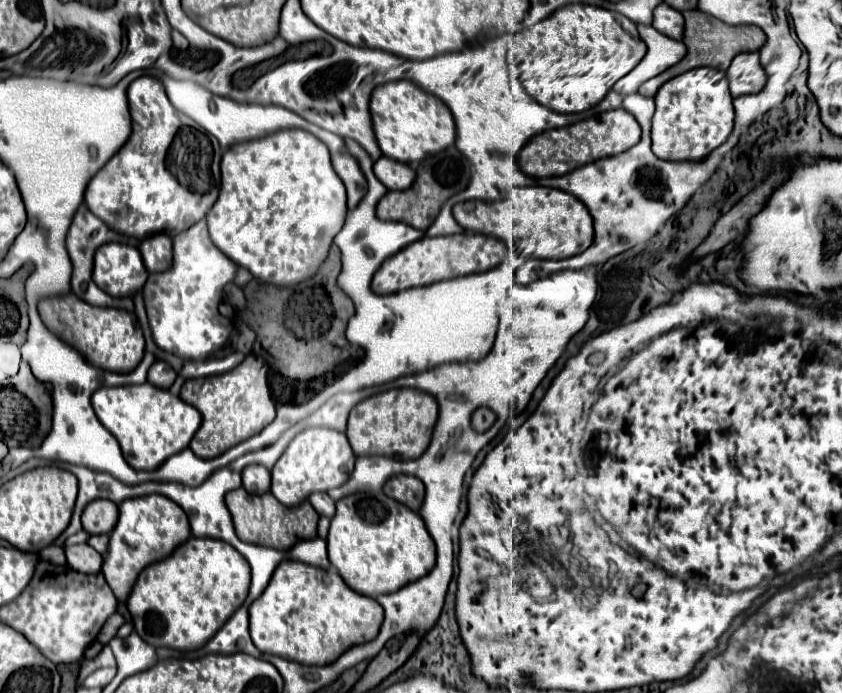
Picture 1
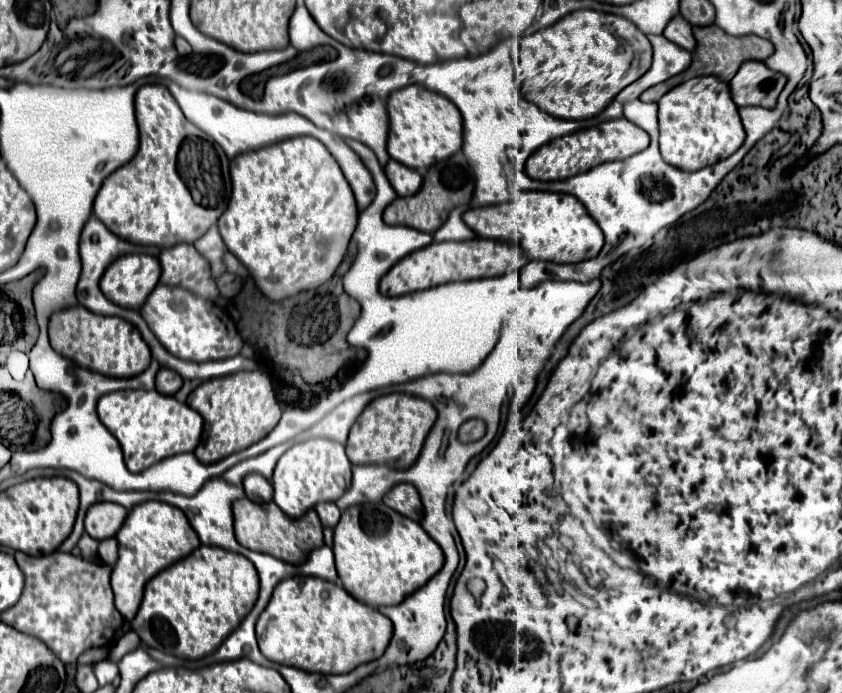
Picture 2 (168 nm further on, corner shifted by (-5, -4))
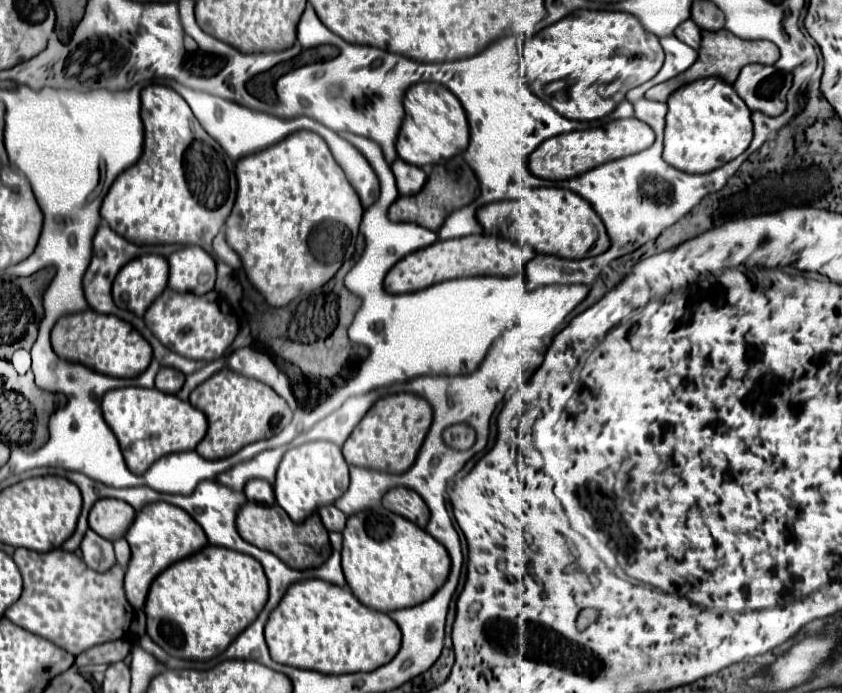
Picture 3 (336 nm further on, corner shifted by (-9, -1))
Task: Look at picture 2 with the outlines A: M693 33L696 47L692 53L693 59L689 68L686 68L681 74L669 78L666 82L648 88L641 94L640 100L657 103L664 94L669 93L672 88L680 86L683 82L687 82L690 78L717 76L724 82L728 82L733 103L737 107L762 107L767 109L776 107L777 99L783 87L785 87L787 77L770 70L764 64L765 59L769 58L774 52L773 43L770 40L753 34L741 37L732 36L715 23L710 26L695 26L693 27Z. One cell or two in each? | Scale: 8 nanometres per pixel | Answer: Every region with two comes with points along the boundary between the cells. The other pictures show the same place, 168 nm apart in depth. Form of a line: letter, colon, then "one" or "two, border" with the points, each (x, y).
A: two, border (763, 61), (748, 59), (738, 68), (728, 82)

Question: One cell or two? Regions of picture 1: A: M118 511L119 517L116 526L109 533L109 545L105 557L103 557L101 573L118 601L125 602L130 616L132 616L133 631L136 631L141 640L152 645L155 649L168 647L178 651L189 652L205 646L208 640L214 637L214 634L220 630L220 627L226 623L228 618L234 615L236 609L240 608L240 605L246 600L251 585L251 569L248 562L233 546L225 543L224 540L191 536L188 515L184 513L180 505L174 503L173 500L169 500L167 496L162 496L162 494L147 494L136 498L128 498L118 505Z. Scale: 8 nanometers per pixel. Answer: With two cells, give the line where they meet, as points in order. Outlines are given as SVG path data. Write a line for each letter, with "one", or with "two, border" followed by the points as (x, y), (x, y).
A: two, border (191, 537), (184, 543), (180, 543), (166, 557), (150, 563), (137, 576), (125, 603)

